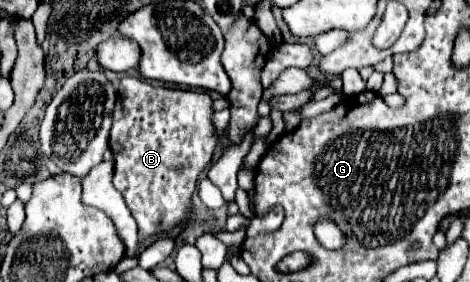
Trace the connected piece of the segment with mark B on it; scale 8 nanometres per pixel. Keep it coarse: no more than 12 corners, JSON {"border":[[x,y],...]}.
{"border":[[119,81],[113,185],[141,239],[217,145],[206,90]]}

